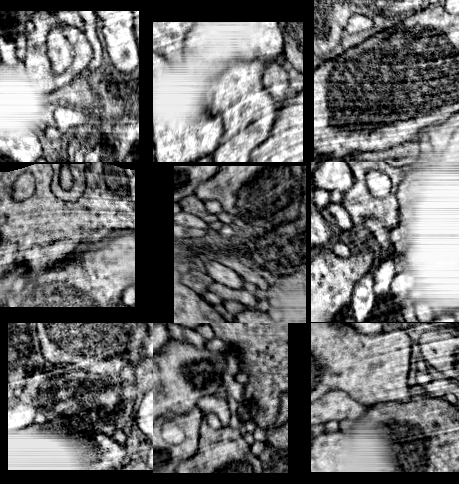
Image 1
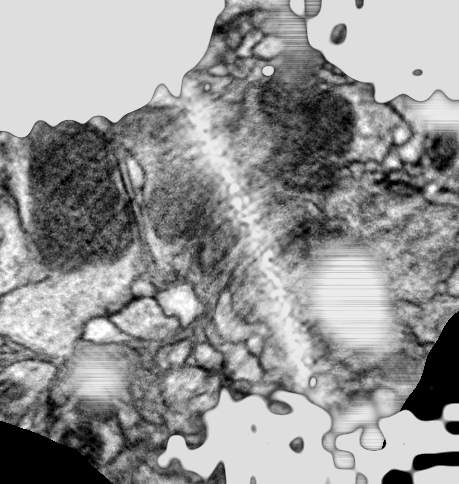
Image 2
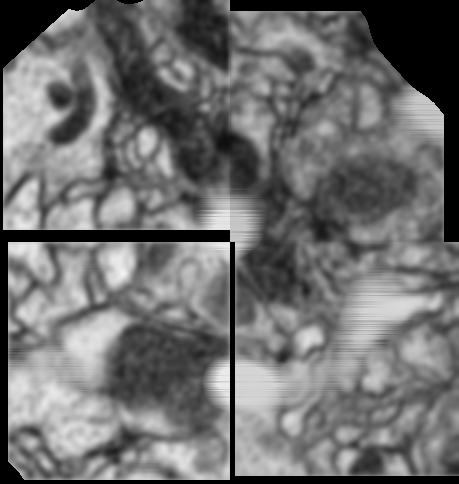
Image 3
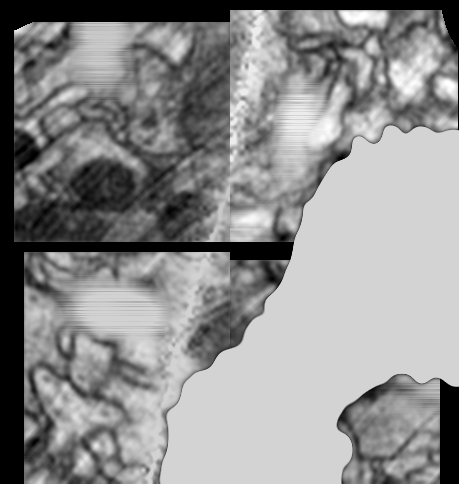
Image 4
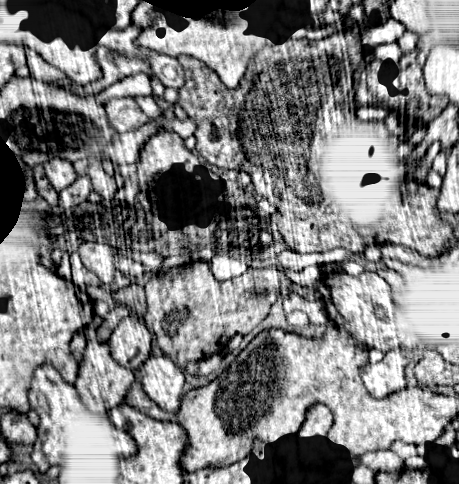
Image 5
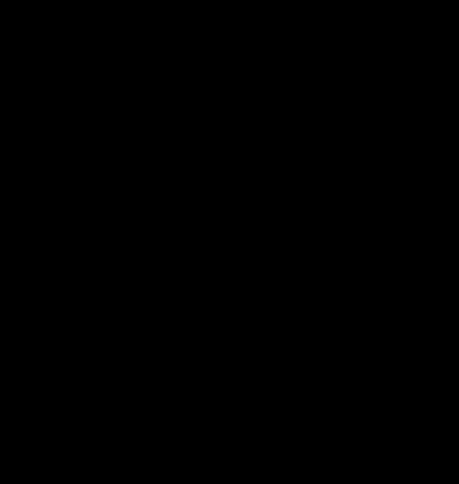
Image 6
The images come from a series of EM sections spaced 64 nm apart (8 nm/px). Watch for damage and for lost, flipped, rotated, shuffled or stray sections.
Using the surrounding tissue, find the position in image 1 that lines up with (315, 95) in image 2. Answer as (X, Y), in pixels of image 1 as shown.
(252, 224)

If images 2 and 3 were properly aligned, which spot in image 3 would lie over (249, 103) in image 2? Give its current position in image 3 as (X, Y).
(191, 187)

